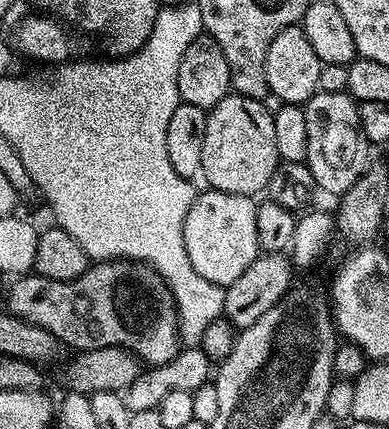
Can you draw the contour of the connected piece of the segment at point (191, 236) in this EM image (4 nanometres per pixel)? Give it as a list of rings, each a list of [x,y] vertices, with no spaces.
[[[206,187],[205,192],[198,191],[193,197],[191,210],[187,210],[187,218],[183,222],[183,246],[187,246],[187,258],[191,258],[191,266],[207,282],[215,282],[228,286],[255,262],[259,254],[259,234],[255,234],[255,210],[258,201],[252,196],[243,194],[227,194],[223,190]]]

